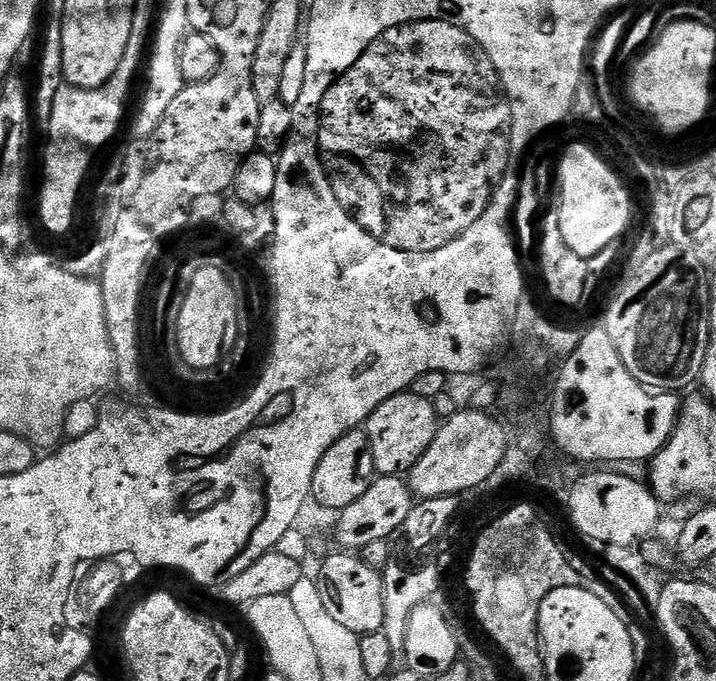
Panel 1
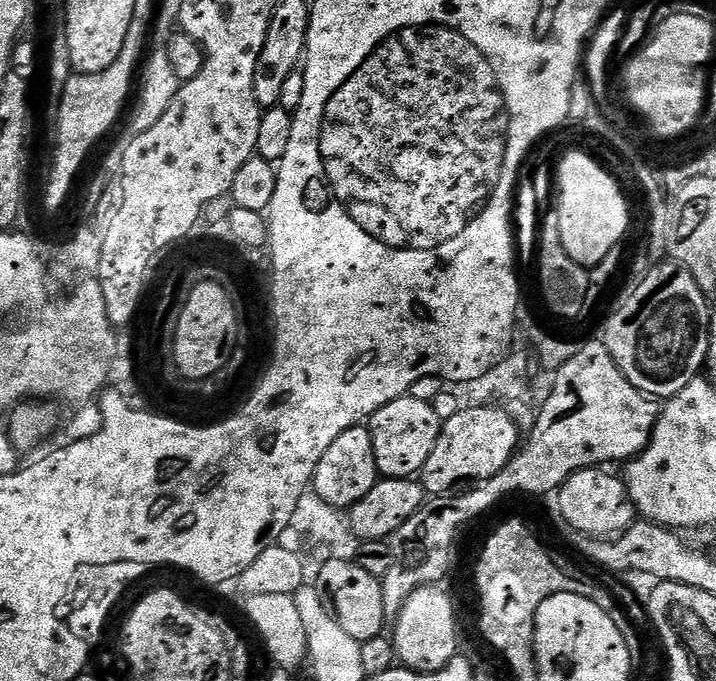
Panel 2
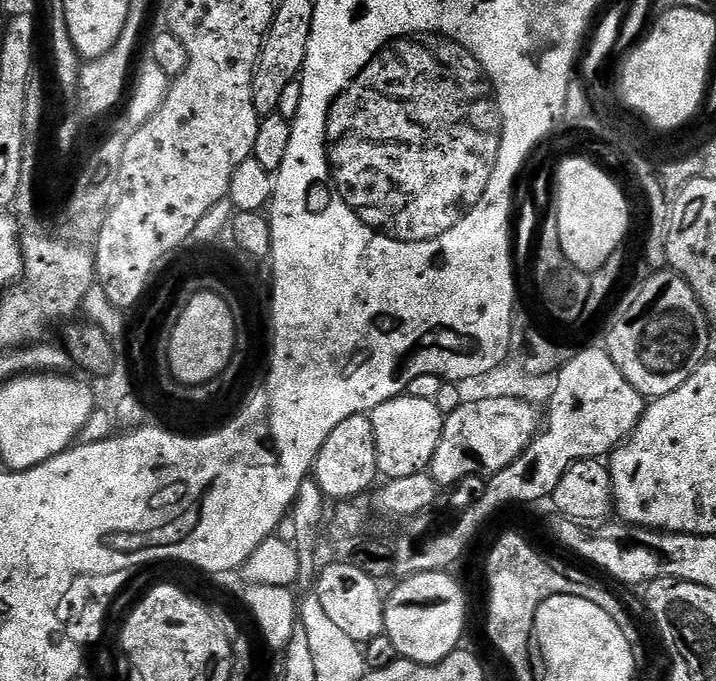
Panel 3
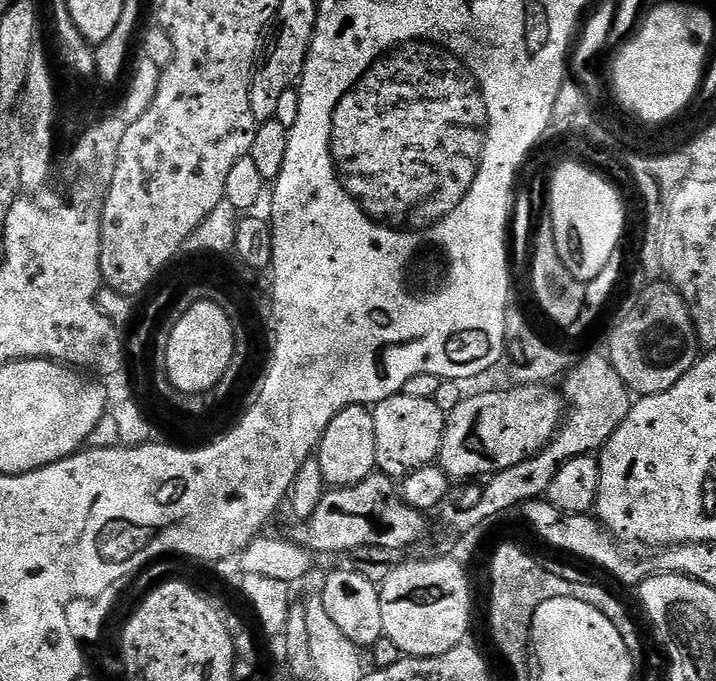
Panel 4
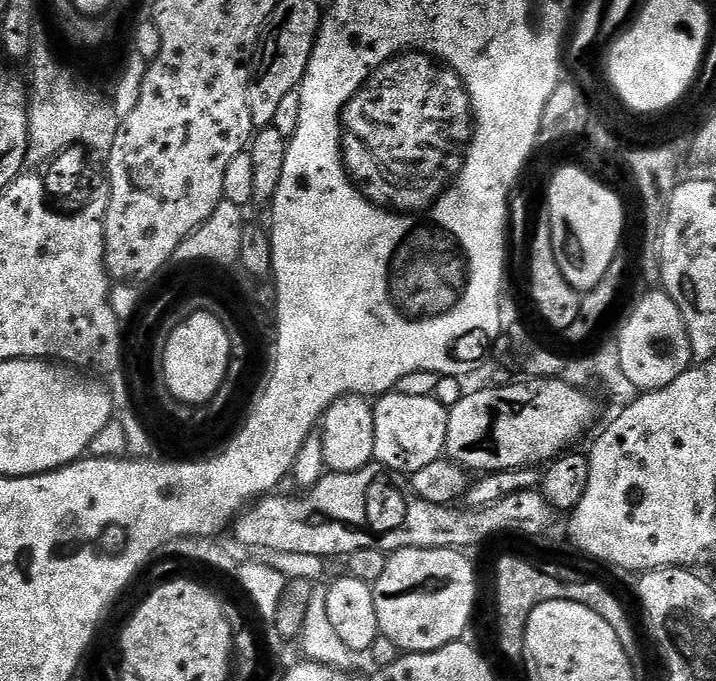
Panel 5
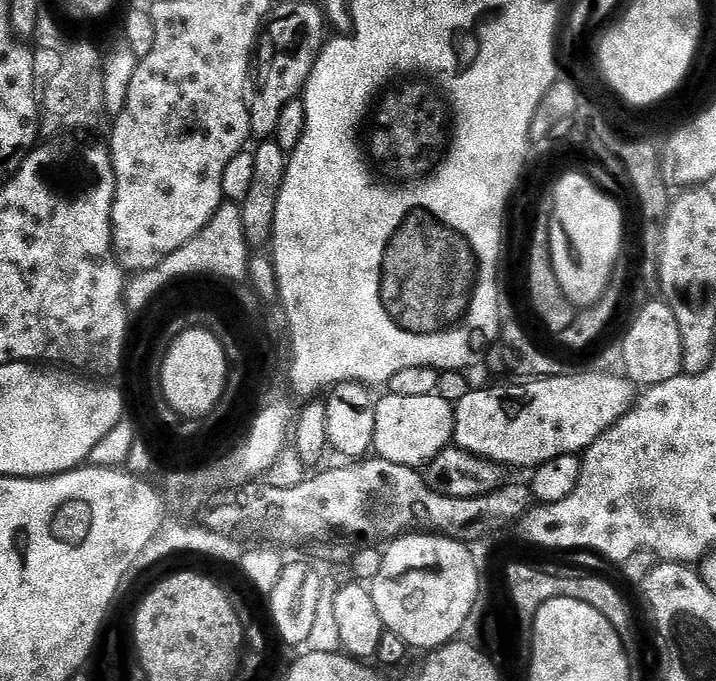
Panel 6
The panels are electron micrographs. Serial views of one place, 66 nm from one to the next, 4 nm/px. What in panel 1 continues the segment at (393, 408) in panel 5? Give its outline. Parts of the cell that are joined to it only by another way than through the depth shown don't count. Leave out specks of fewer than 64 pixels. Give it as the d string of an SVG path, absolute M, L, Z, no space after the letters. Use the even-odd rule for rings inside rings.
M411 390L398 393L394 398L386 398L374 414L366 421L368 449L374 458L377 476L403 477L411 472L422 454L434 442L438 421L431 400L418 398Z

